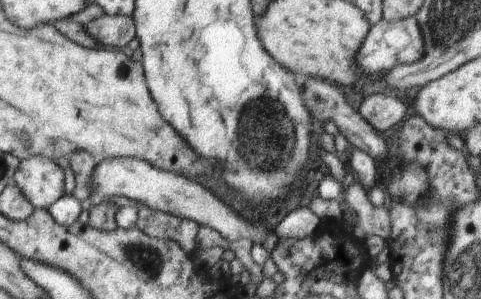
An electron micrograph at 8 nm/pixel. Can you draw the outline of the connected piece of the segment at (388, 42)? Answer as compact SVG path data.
M411 16L397 22L381 20L371 26L366 39L356 54L356 66L362 69L362 75L377 73L377 71L393 70L395 66L418 62L424 54L423 35L419 23Z

